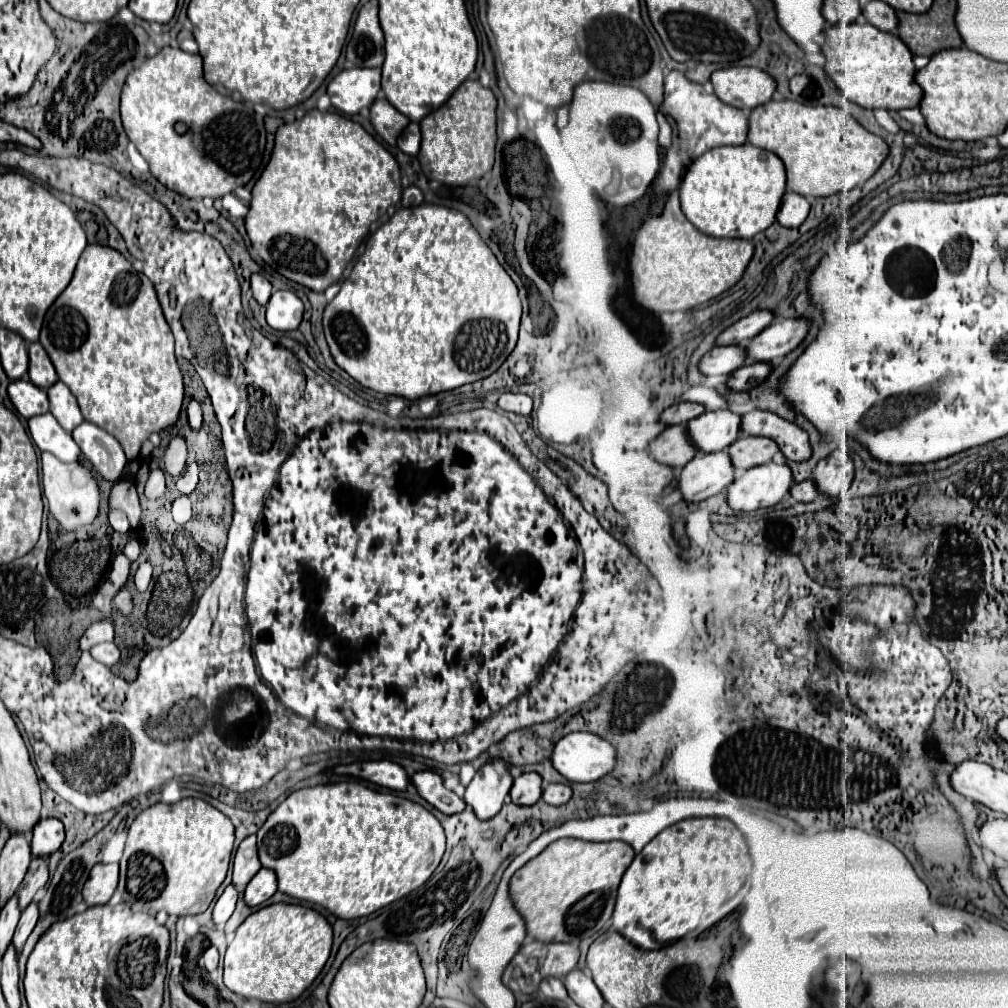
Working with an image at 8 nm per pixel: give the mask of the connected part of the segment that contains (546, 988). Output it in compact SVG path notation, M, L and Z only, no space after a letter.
M548 977L546 981L542 981L540 991L542 991L546 997L550 997L550 999L560 999L560 1001L568 999L566 987L564 987L562 979L558 979L558 977Z

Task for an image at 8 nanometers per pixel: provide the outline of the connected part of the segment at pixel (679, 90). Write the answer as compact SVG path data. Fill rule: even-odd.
M670 71L666 75L664 91L666 93L664 93L664 103L660 107L660 113L664 113L668 123L672 125L674 141L666 153L666 161L664 161L662 171L652 189L662 191L662 193L672 193L680 185L688 165L696 157L700 157L702 153L706 153L714 147L720 147L720 145L746 143L748 115L742 109L734 109L732 105L722 103L714 93L706 93L702 85L688 81L684 77L684 73L680 73L680 71Z

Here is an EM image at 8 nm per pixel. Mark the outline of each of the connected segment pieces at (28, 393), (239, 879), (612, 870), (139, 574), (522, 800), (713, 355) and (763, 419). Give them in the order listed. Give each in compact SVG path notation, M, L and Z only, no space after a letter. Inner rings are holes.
M30 379L12 381L8 385L8 395L10 395L10 401L14 403L16 411L26 419L48 413L46 391L38 389L34 383L30 383Z
M250 835L246 837L236 855L234 855L234 877L232 877L232 885L236 889L244 889L250 879L262 869L260 861L258 861L258 851L256 851L256 835Z
M558 839L552 845L548 845L538 857L530 859L522 869L518 869L510 881L510 897L526 921L528 935L546 943L580 943L582 939L588 939L594 933L598 933L604 927L604 923L612 917L620 879L632 863L632 859L634 849L622 841L590 843L582 839Z
M143 562L140 568L136 571L133 582L138 591L146 591L152 581L153 567Z
M522 773L514 779L510 789L512 803L534 805L542 795L542 777L538 773Z
M728 345L728 347L714 347L710 353L704 355L700 363L700 371L704 375L730 375L746 361L746 347L744 345Z
M752 411L742 415L742 435L762 435L774 439L780 451L796 463L812 457L808 433L770 411Z

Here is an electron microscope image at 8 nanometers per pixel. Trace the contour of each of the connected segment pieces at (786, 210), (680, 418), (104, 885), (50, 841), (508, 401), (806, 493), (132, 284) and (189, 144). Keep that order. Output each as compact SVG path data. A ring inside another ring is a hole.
M786 191L778 209L778 223L784 227L800 227L810 211L810 203L806 197L794 193L794 191Z
M682 401L682 403L676 403L672 407L668 407L660 421L666 421L666 425L678 425L678 423L686 423L698 415L704 413L704 405L700 403L690 403L690 401Z
M98 863L92 867L88 881L84 883L82 897L88 907L94 905L106 905L116 891L118 885L118 863Z
M42 819L32 833L32 855L48 857L60 849L64 841L64 825L58 819Z
M502 393L498 399L498 407L502 411L512 411L518 415L530 415L532 413L532 399L524 393Z
M808 479L808 481L796 483L790 493L792 493L792 497L796 497L798 501L808 503L808 501L814 501L814 499L818 497L818 487L816 487L816 483L814 483L812 479Z
M88 245L84 249L70 285L46 311L40 343L52 359L58 377L78 399L84 419L112 433L124 447L128 461L138 457L140 445L150 433L158 433L178 421L184 383L175 356L172 331L164 319L152 281L144 273L134 271L132 263L116 249L106 245Z
M164 47L158 55L146 59L130 77L122 89L120 101L122 123L128 139L138 147L142 157L148 161L152 175L168 189L186 197L224 197L236 187L246 185L258 171L262 163L262 153L266 147L264 119L250 105L232 101L220 95L212 85L204 81L202 57L186 53L182 49ZM184 121L188 125L186 135L178 135L174 125Z

